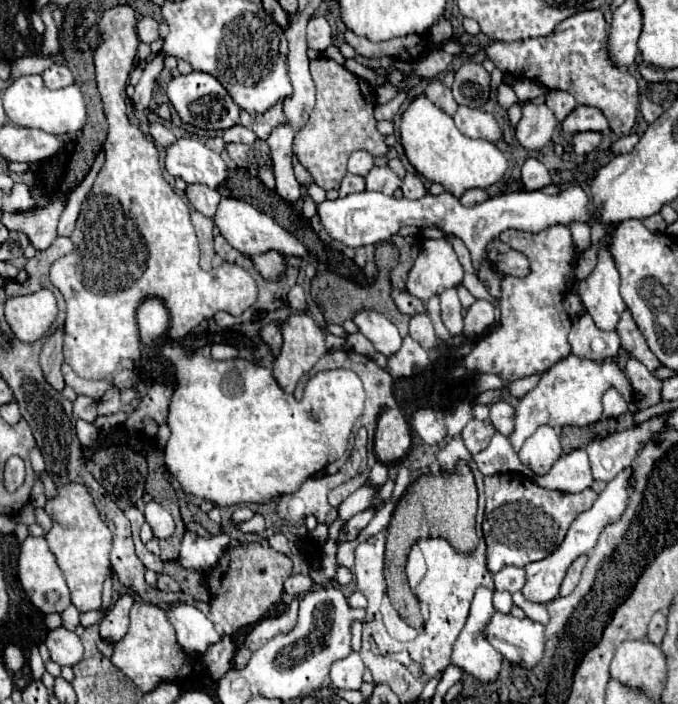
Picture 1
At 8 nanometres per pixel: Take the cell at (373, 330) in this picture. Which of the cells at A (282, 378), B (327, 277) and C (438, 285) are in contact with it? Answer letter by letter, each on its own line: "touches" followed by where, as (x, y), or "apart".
A: apart
B: touches (382, 314)
C: apart

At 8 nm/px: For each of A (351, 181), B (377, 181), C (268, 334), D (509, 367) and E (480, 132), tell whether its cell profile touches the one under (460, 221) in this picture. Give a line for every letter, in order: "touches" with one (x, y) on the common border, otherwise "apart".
A: touches (352, 193)
B: touches (380, 192)
C: apart
D: touches (533, 232)
E: apart

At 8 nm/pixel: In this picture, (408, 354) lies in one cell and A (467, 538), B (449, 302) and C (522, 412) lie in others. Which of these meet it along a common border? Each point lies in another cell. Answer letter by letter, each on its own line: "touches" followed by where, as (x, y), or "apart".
A: apart
B: apart
C: apart

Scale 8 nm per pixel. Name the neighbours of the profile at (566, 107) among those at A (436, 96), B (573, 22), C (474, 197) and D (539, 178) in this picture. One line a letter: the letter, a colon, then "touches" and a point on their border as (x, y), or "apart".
A: apart
B: touches (567, 91)
C: apart
D: apart

